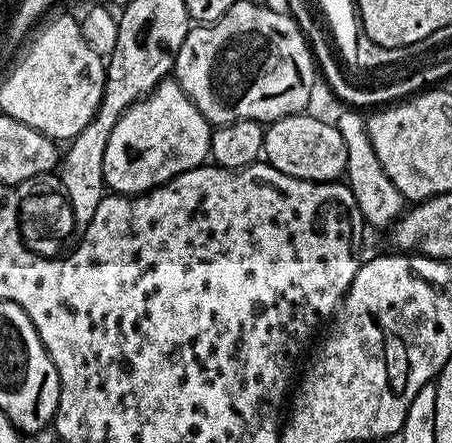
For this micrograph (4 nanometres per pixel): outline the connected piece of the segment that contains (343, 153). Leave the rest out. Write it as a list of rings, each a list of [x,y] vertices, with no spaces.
[[[309,114],[288,115],[265,127],[264,162],[269,163],[275,169],[279,169],[279,173],[287,173],[287,177],[295,177],[303,181],[332,183],[340,180],[346,174],[348,165],[347,145],[344,143],[343,137],[340,136],[339,129],[334,127],[332,122],[324,123],[323,120],[316,119],[315,116]]]

